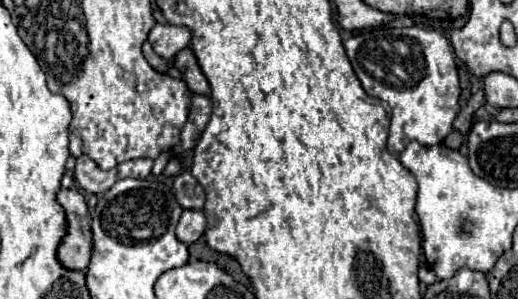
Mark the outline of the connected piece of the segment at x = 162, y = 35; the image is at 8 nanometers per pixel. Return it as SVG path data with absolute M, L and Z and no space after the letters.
M155 25L149 33L149 43L153 45L153 51L165 59L173 59L175 53L187 47L191 39L191 31L187 27L175 27L175 25Z

